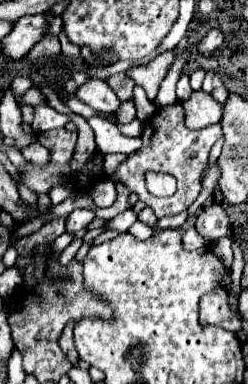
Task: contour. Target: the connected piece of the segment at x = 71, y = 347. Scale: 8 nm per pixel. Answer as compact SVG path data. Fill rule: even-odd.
M73 322L67 324L67 328L65 328L65 332L63 332L59 344L61 344L63 352L67 354L69 362L71 362L73 366L77 366L77 362L79 362L79 354L77 354L77 350L75 350L75 342L73 342Z

